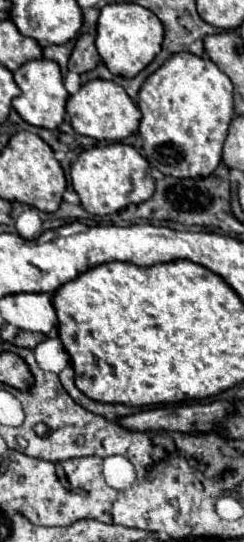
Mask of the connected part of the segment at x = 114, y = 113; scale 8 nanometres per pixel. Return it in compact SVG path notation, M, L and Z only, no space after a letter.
M93 79L87 81L75 95L67 101L67 113L73 129L79 135L93 137L97 141L121 141L133 135L139 129L141 111L133 103L133 99L125 93L125 89L113 81Z

